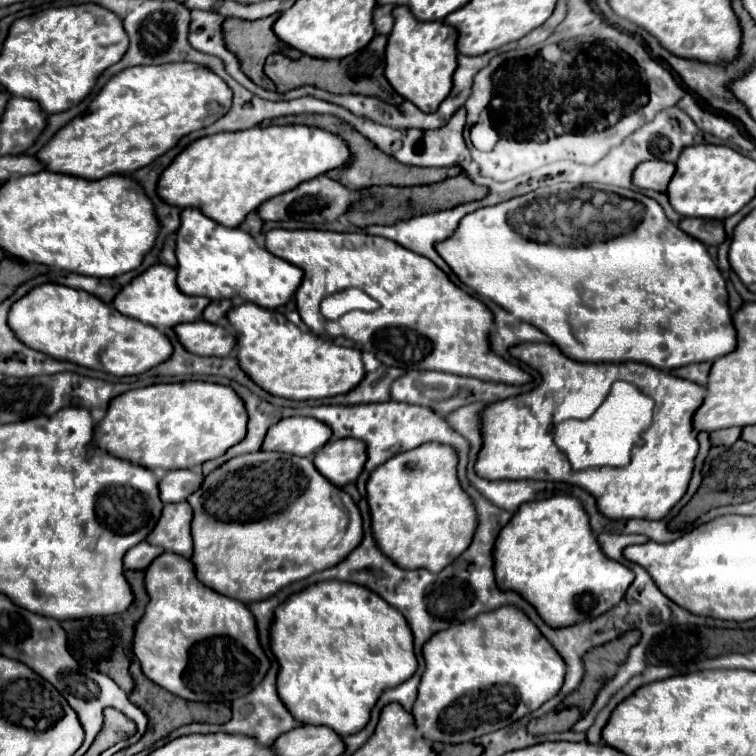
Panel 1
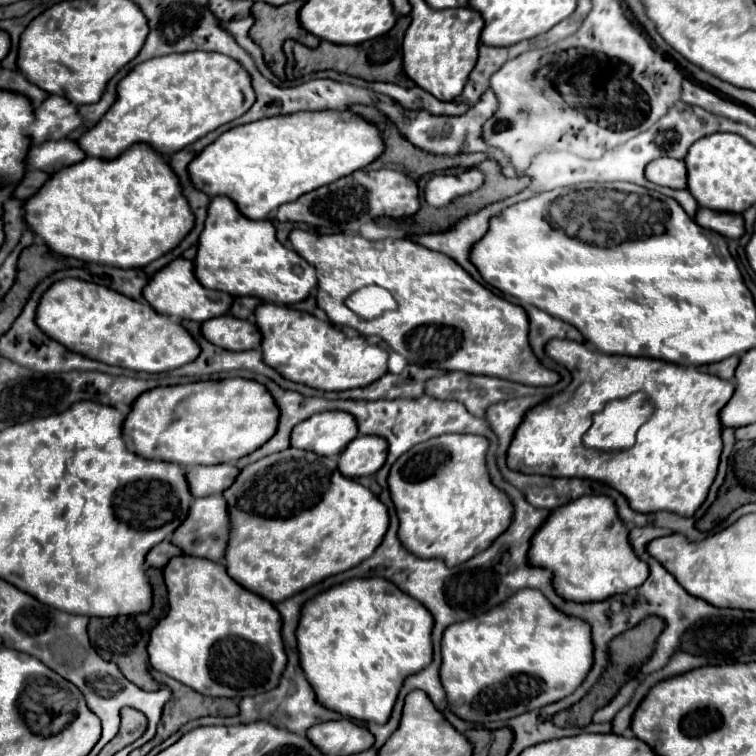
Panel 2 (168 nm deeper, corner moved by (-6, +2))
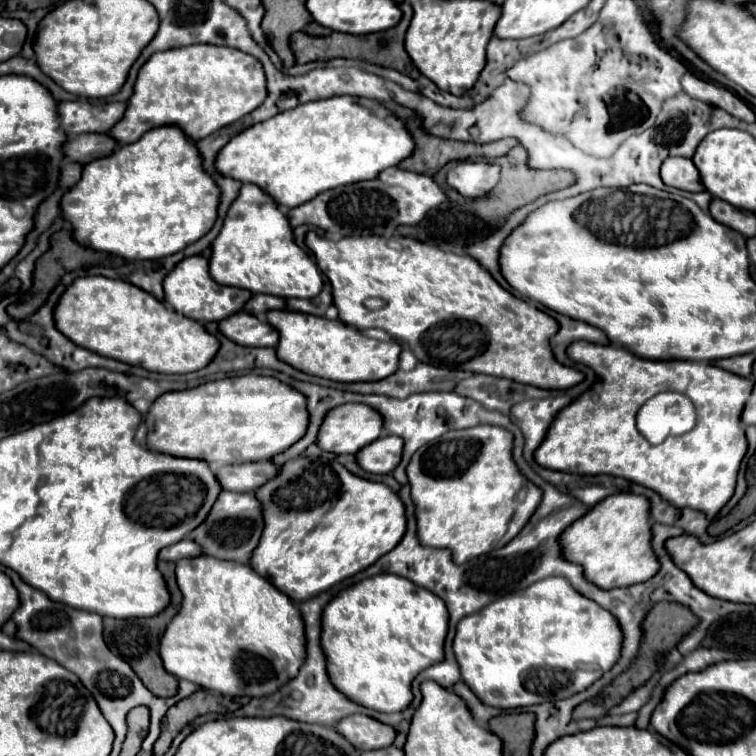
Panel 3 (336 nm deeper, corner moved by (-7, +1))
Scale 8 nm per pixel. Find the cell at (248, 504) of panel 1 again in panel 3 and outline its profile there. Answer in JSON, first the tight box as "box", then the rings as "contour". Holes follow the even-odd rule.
{"box":[249,455,405,603],"contour":[[[323,455],[289,459],[273,479],[255,489],[255,497],[261,505],[263,533],[249,565],[293,603],[367,569],[405,533],[405,507],[397,493],[349,473],[339,461]]]}

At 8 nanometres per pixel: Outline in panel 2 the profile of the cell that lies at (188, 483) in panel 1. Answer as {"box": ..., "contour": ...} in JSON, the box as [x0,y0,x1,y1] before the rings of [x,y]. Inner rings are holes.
{"box":[188,464,240,496],"contour":[[[216,464],[216,466],[194,466],[188,470],[188,482],[192,486],[194,496],[210,496],[210,494],[222,494],[228,490],[240,470],[232,464]]]}

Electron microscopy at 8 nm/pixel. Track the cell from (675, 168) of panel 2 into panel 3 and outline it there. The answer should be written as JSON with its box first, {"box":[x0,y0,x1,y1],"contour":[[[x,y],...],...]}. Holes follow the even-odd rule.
{"box":[661,157,703,191],"contour":[[[669,157],[661,165],[661,179],[665,185],[681,189],[681,191],[703,191],[699,181],[699,171],[691,159],[685,157]]]}

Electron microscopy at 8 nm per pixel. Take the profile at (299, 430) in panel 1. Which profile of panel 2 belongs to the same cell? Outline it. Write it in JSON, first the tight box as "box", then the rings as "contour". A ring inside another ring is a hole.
{"box":[292,410,358,456],"contour":[[[332,410],[310,416],[292,430],[292,446],[324,456],[338,456],[358,436],[358,422],[352,414]]]}

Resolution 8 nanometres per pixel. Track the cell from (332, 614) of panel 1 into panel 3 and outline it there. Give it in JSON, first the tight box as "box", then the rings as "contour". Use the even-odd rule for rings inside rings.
{"box":[321,573,449,713],"contour":[[[379,573],[333,597],[321,615],[321,647],[327,657],[331,683],[347,699],[381,713],[397,713],[411,703],[411,681],[427,667],[443,661],[443,641],[447,635],[449,613],[445,603],[431,591],[421,589],[405,577]]]}

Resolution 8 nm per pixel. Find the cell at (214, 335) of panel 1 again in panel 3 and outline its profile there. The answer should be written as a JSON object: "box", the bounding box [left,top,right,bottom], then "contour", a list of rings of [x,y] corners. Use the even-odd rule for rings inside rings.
{"box":[219,311,279,347],"contour":[[[245,311],[219,321],[219,331],[243,347],[275,347],[279,341],[279,333],[269,323],[259,323],[257,317]]]}

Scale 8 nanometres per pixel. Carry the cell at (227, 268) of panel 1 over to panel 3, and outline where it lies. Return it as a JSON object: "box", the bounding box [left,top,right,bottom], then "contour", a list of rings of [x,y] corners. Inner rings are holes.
{"box":[209,185,323,299],"contour":[[[243,185],[231,203],[223,227],[211,245],[209,273],[213,281],[283,299],[313,299],[323,287],[323,277],[307,251],[295,245],[285,213],[255,185]]]}

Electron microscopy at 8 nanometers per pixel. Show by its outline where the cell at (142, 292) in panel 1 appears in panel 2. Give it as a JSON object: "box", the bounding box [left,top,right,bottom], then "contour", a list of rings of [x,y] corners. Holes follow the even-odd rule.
{"box":[144,258,234,322],"contour":[[[176,258],[174,262],[170,262],[162,270],[158,270],[152,276],[152,280],[148,282],[148,286],[144,288],[144,298],[154,306],[154,310],[158,310],[160,314],[172,316],[176,322],[180,322],[180,320],[206,322],[208,318],[222,316],[230,310],[232,300],[234,300],[226,292],[204,288],[194,274],[194,262],[190,262],[186,258]]]}

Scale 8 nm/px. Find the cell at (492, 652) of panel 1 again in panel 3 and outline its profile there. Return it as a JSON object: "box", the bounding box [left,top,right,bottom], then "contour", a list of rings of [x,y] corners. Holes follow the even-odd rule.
{"box":[453,577,621,709],"contour":[[[549,577],[513,595],[505,595],[479,613],[461,619],[453,639],[453,651],[461,681],[469,685],[481,703],[497,709],[517,709],[567,699],[595,683],[619,659],[621,629],[609,611],[573,591],[567,579]]]}

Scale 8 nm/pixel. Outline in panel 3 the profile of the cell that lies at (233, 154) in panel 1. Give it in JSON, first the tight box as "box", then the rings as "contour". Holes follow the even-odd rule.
{"box":[215,97,413,207],"contour":[[[331,97],[317,103],[303,103],[293,111],[275,115],[273,119],[261,121],[241,135],[229,139],[229,143],[217,153],[215,169],[223,177],[231,177],[241,183],[253,183],[261,187],[279,207],[297,207],[321,191],[341,187],[345,183],[357,183],[365,179],[375,179],[379,171],[395,167],[399,161],[409,157],[413,151],[413,139],[405,125],[389,113],[381,103],[357,99],[357,97]]]}

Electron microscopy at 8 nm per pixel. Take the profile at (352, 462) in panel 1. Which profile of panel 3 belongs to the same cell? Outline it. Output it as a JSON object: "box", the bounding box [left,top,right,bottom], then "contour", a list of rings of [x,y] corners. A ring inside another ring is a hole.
{"box":[355,435,403,473],"contour":[[[381,435],[361,449],[355,457],[363,471],[367,473],[391,473],[401,461],[403,441],[393,435]]]}

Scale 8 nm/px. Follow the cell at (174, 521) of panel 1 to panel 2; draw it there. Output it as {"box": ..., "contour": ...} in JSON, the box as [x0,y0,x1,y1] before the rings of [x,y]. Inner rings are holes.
{"box":[172,494,230,562],"contour":[[[222,494],[206,496],[206,498],[194,498],[192,510],[184,524],[174,532],[172,542],[184,550],[184,554],[208,558],[214,562],[224,562],[224,552],[230,538],[230,524],[228,524],[228,504]]]}

